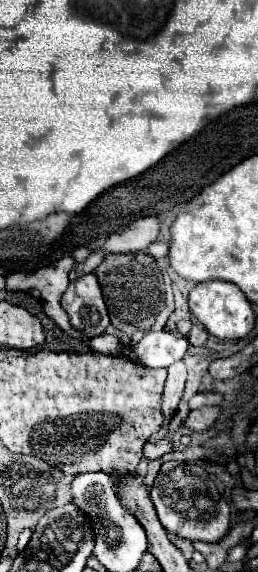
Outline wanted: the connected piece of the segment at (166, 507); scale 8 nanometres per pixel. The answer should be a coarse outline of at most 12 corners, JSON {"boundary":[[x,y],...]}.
{"boundary":[[166,461],[150,499],[184,539],[222,541],[230,507],[196,463]]}

